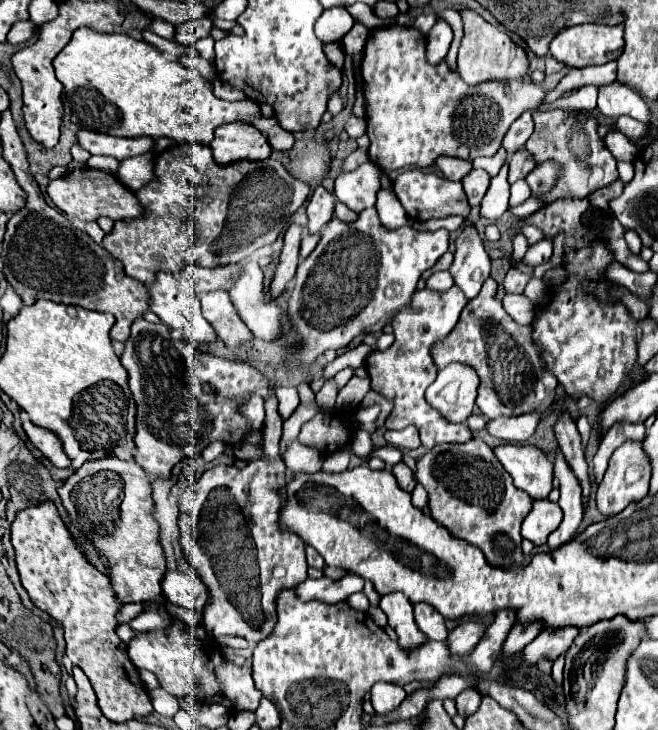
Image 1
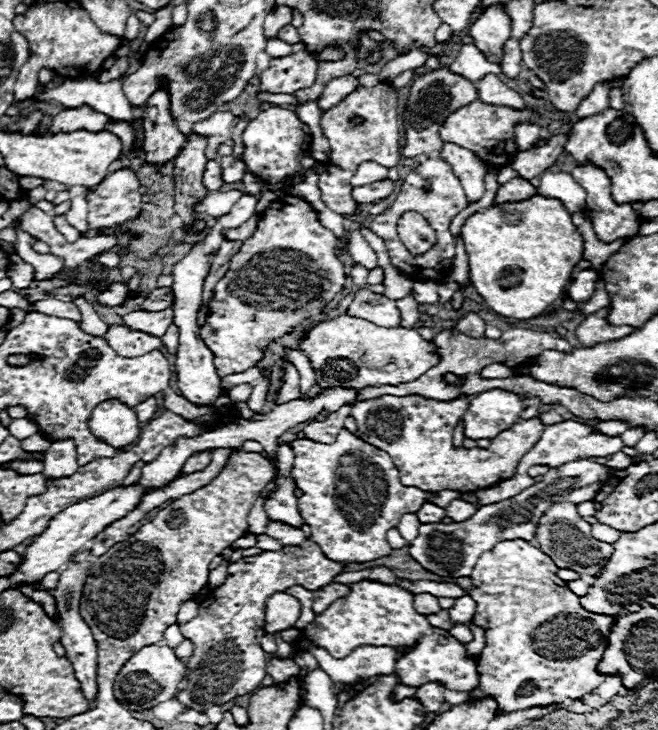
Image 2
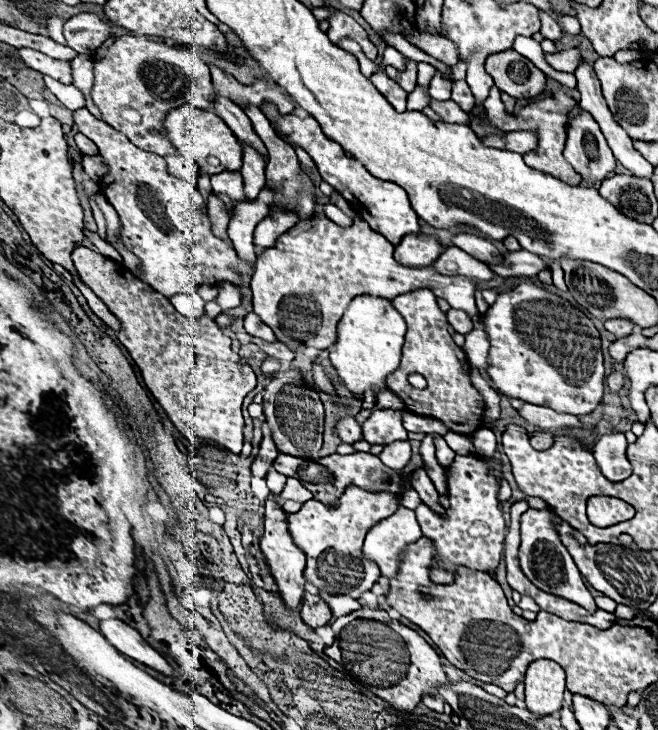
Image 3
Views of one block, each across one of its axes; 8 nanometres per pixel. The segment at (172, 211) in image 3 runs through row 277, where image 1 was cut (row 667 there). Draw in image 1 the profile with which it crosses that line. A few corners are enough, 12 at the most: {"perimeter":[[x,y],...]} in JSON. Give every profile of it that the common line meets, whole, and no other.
{"perimeter":[[172,616],[128,656],[187,702],[256,712],[252,668],[224,660],[204,626]]}

